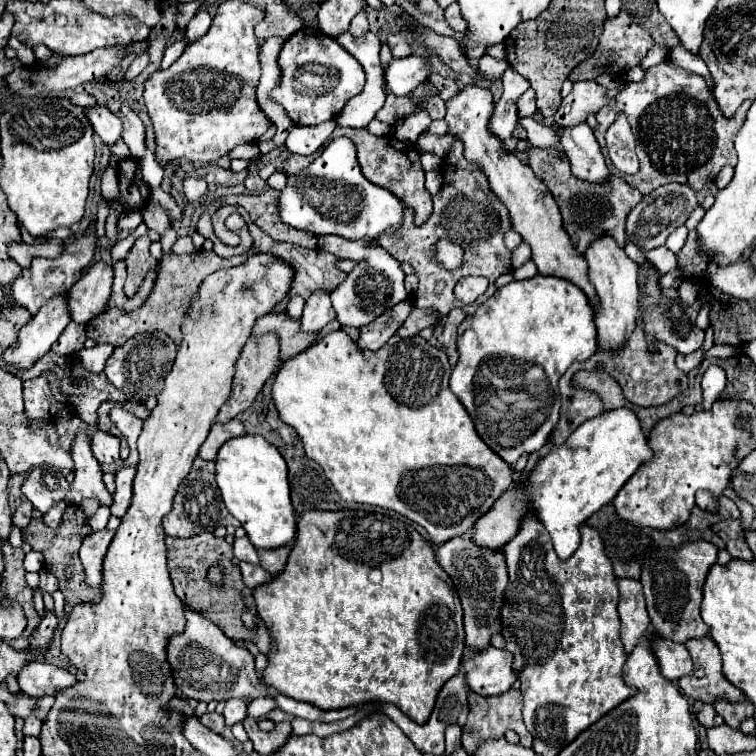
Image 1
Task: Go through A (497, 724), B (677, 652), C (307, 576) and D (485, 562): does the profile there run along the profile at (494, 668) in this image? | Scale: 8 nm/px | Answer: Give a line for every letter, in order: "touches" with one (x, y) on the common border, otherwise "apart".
A: touches (490, 695)
B: apart
C: touches (462, 656)
D: touches (477, 651)

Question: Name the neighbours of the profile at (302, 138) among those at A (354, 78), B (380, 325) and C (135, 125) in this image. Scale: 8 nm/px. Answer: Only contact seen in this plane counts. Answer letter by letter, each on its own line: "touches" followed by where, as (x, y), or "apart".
A: touches (315, 124)
B: apart
C: apart

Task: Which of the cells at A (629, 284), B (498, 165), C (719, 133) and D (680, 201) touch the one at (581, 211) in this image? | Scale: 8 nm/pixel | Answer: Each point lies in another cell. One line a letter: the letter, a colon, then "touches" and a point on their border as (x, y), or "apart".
A: touches (600, 235)
B: touches (557, 207)
C: touches (633, 186)
D: touches (628, 214)

